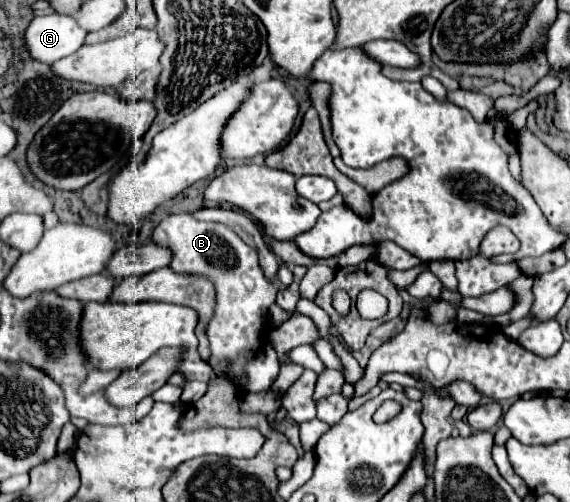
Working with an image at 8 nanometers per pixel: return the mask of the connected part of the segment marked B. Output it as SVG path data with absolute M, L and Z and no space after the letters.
M171 215L163 219L153 237L155 245L167 247L173 253L169 267L175 273L183 275L199 275L207 277L215 287L215 313L207 323L207 339L209 339L209 365L227 363L225 379L243 389L245 381L245 365L249 357L243 353L255 355L263 347L263 333L267 329L267 311L275 303L275 287L263 277L259 269L257 253L245 245L229 227L221 223L201 223L191 215Z

